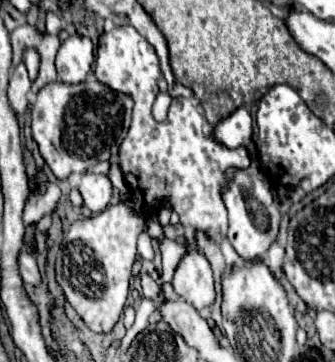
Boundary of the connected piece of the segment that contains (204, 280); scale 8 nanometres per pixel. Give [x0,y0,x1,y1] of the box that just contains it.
[171,244,215,310]

